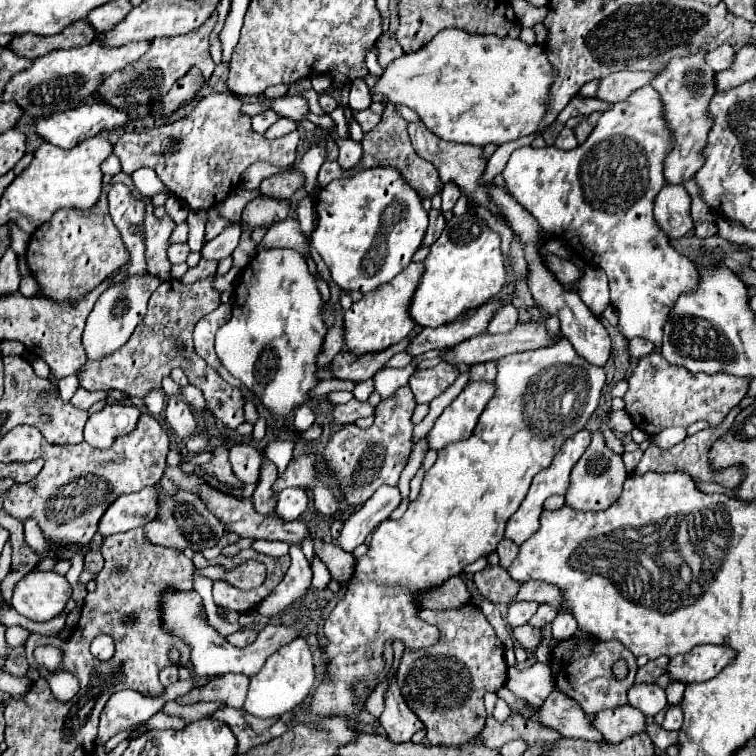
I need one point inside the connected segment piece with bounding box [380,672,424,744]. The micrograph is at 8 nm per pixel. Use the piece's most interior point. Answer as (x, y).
(398, 720)

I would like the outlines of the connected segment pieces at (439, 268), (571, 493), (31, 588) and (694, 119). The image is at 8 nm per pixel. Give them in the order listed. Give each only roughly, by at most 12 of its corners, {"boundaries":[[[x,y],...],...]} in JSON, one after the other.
{"boundaries":[[[454,216],[408,314],[438,328],[506,284],[500,236]],[[602,430],[572,470],[566,504],[582,512],[618,500],[628,478]],[[52,570],[30,572],[12,606],[34,622],[66,608],[72,588]],[[708,50],[676,56],[650,82],[674,136],[668,184],[692,180],[712,130]]]}

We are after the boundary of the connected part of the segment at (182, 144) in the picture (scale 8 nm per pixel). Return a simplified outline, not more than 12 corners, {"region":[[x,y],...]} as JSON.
{"region":[[232,92],[172,124],[122,134],[192,210],[218,206],[262,160],[296,162],[298,132],[264,140]]}

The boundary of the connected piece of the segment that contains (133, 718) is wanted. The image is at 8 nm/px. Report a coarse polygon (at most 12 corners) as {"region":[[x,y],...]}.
{"region":[[170,684],[156,698],[136,690],[112,694],[100,716],[96,744],[146,722],[166,702],[192,690]]}

